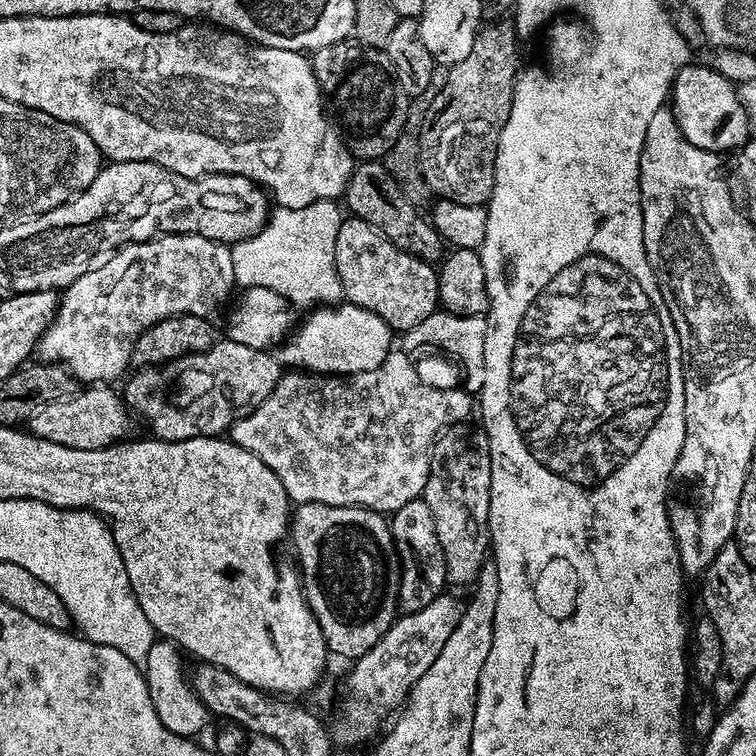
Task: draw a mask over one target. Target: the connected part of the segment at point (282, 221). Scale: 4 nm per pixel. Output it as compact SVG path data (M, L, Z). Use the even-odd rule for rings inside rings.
M336 200L310 202L301 208L271 209L264 228L231 245L234 278L241 289L265 287L274 290L293 305L335 306L344 300L344 287L334 262L334 242L342 213Z

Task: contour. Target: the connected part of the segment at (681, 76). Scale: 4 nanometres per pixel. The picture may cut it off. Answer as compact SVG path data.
M690 62L687 64L676 75L676 80L672 83L670 107L673 114L676 115L676 125L682 130L682 134L686 138L686 142L690 142L690 146L698 146L702 150L717 154L732 152L735 148L742 147L750 139L748 115L740 101L737 85L725 78L716 67L708 65L707 68L704 64L696 63Z

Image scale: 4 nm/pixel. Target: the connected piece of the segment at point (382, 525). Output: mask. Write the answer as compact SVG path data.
M297 504L290 516L290 540L296 543L300 559L304 599L316 615L318 626L333 657L345 656L354 662L386 634L398 616L396 584L388 584L388 575L394 572L394 541L389 521L381 513L368 508L343 508L325 504Z

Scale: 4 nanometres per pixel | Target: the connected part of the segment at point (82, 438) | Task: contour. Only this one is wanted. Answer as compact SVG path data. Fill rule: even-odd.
M88 386L72 395L38 406L26 422L27 431L38 438L70 446L74 450L98 450L107 444L119 444L129 435L133 413L124 403L119 391L111 392L108 386Z

